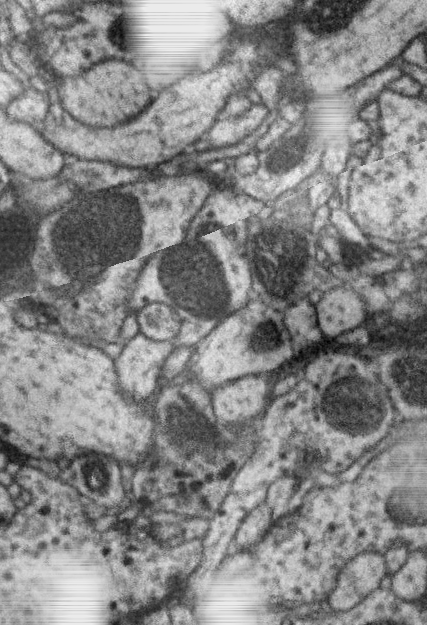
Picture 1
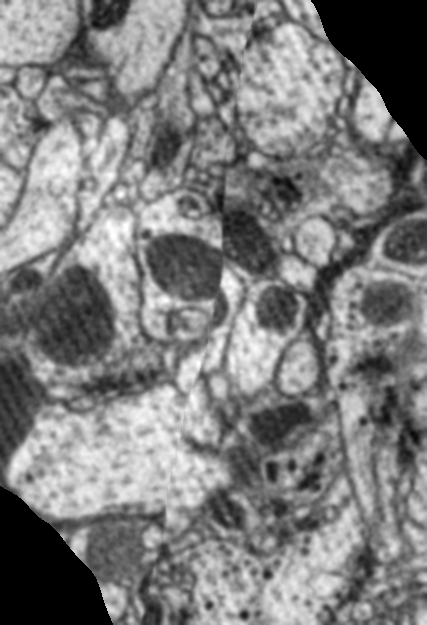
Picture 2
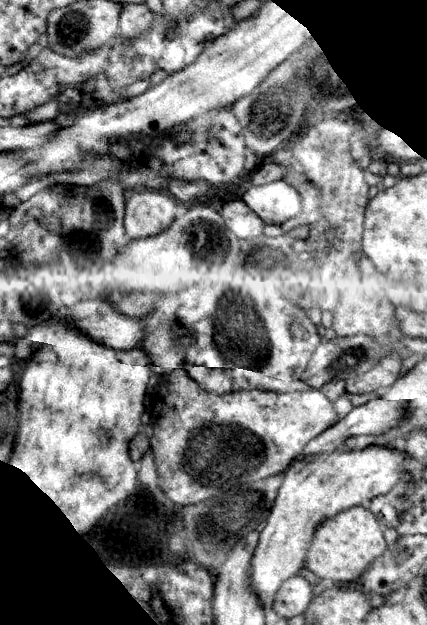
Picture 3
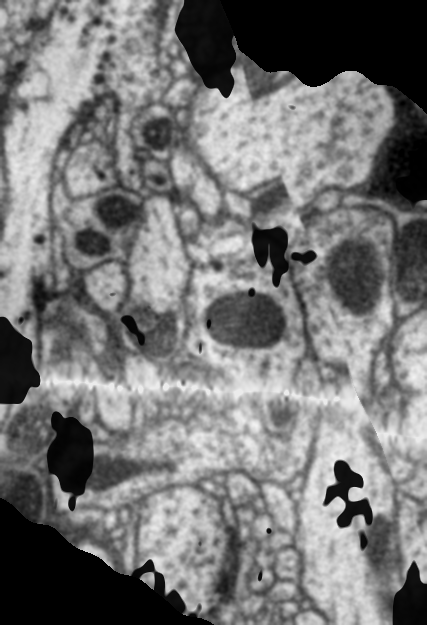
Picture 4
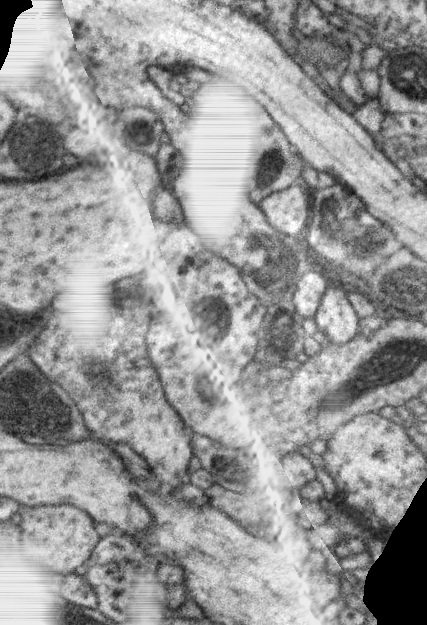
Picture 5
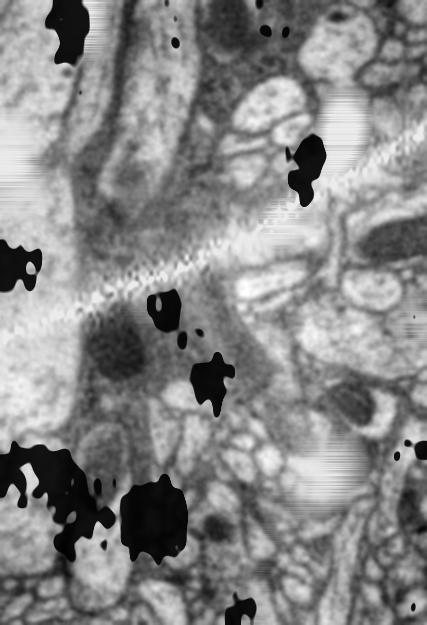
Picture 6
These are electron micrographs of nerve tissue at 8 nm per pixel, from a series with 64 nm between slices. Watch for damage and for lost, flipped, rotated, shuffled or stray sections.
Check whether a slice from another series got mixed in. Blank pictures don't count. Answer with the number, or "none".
6

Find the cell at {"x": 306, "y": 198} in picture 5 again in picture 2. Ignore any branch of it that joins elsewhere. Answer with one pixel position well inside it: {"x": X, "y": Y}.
{"x": 299, "y": 373}

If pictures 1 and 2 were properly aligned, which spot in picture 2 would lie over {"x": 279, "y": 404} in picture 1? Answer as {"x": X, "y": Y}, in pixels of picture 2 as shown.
{"x": 326, "y": 347}

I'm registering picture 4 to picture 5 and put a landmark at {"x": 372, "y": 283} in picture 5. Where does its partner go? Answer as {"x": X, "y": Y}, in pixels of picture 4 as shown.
{"x": 62, "y": 396}

